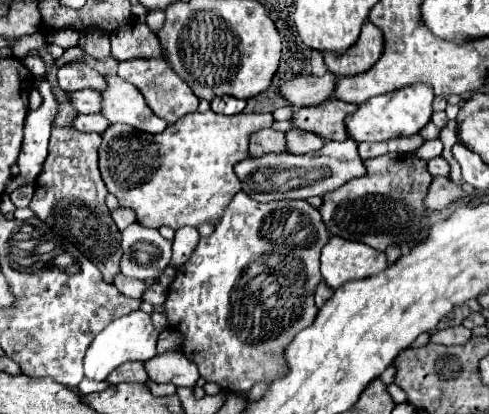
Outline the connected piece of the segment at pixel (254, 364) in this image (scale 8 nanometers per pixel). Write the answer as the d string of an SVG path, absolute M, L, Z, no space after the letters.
M239 191L231 203L225 207L215 231L209 237L201 237L193 255L177 269L177 277L173 281L173 285L169 287L169 297L165 301L165 309L167 309L167 319L169 325L177 331L183 333L183 345L181 351L199 367L199 373L205 381L213 381L217 383L221 389L229 391L229 393L247 393L257 381L267 381L271 383L271 379L279 379L279 375L283 375L283 371L287 371L287 363L283 363L283 351L287 349L287 345L293 341L293 337L309 327L315 317L317 317L317 305L313 301L315 295L315 287L321 281L321 273L319 273L319 253L323 249L323 245L329 241L329 231L319 215L317 209L313 209L307 201L269 201L269 203L259 203L255 199L251 199L249 195L245 195L243 191Z

